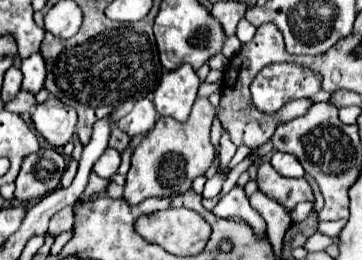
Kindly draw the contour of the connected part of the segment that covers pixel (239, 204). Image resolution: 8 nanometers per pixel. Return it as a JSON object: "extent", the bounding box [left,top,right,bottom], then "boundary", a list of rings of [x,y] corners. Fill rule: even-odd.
{"extent":[213,187,267,239],"boundary":[[[233,187],[225,197],[221,197],[221,201],[213,209],[213,215],[217,215],[217,217],[233,217],[233,215],[237,215],[243,221],[247,221],[249,225],[253,225],[253,231],[261,239],[267,237],[263,217],[249,205],[249,199],[245,197],[245,191],[241,187]]]}

